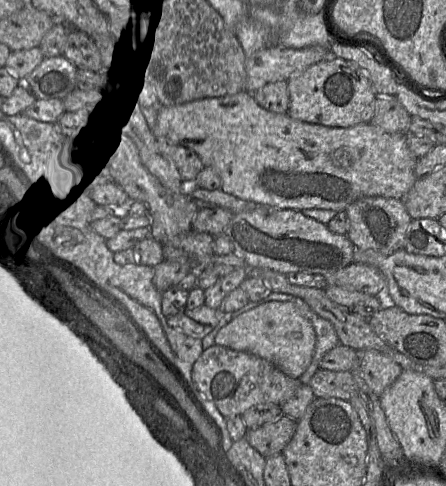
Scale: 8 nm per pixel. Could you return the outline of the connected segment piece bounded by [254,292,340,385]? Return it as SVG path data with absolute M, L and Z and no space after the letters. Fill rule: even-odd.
M271 292L268 296L260 300L254 301L254 304L259 303L261 301L262 304L269 301L292 302L298 308L300 313L304 317L306 317L312 324L316 334L314 353L309 366L307 367L305 372L299 377L302 384L309 385L313 375L318 369L320 369L319 364L322 357L325 355L326 352L336 347L340 343L333 325L328 320L316 314L309 307L309 305L299 297L285 293Z

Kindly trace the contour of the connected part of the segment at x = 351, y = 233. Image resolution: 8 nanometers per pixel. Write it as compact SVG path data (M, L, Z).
M363 197L347 206L345 211L349 221L346 236L355 245L355 249L370 249L382 254L391 254L404 248L406 231L412 219L402 199Z

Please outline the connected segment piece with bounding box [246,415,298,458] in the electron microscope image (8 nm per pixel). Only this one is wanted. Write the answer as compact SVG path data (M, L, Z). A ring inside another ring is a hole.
M286 415L256 429L248 430L249 443L265 458L282 453L297 429L297 420Z

